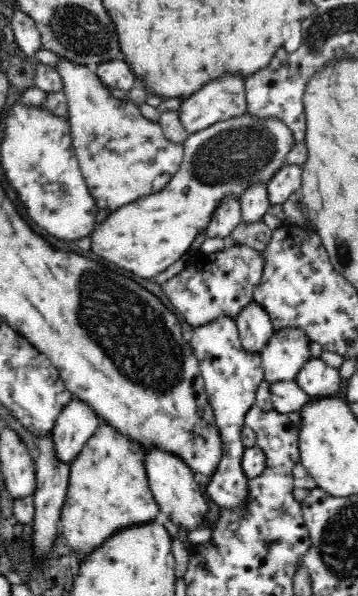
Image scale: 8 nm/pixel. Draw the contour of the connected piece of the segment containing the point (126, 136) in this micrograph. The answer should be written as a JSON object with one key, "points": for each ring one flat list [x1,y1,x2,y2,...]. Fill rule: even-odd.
{"points":[[61,57,56,69,62,80,62,91,67,95,67,118,71,126,74,154,95,203,110,213,139,198,161,191,181,165,183,145,168,141,163,135,159,122,147,120,130,99,124,102,113,97,99,77,91,73,86,66]]}

